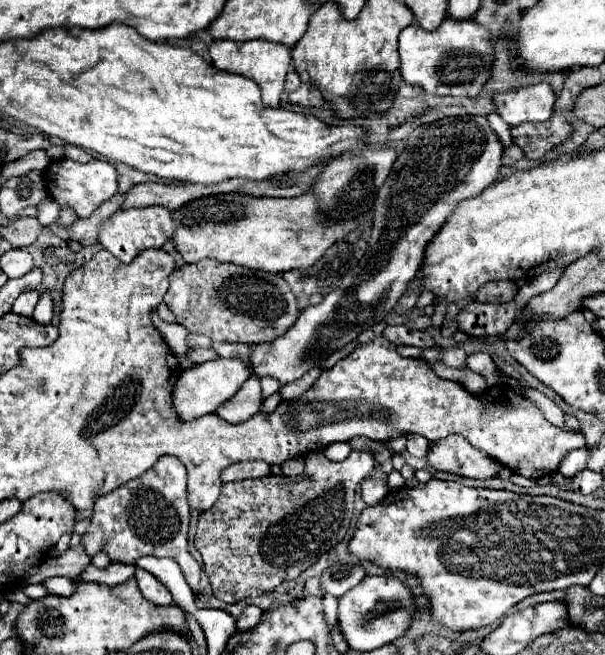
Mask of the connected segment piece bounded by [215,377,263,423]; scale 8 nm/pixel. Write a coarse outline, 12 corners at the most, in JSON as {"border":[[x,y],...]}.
{"border":[[249,377],[215,413],[243,423],[261,411],[259,379]]}

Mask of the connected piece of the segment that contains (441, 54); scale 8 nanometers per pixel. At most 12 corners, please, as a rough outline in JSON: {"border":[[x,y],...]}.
{"border":[[473,19],[399,35],[401,75],[479,97],[493,37]]}

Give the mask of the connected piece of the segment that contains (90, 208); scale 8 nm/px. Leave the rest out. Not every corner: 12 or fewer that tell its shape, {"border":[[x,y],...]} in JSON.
{"border":[[59,159],[49,195],[81,219],[117,193],[115,167]]}

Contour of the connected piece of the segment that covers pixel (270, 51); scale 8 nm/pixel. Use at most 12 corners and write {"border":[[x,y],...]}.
{"border":[[213,41],[213,65],[261,87],[279,107],[291,49],[269,41]]}

